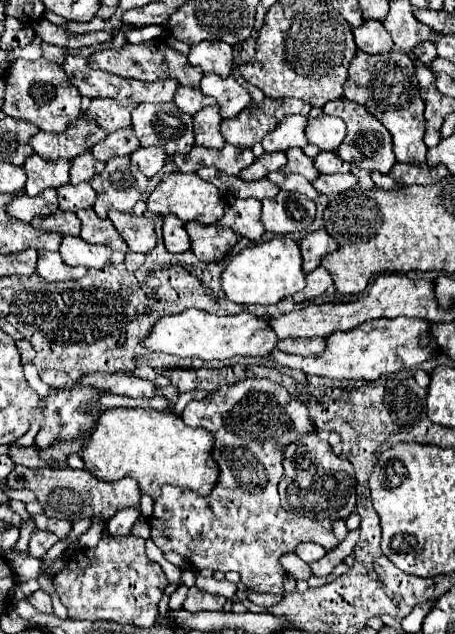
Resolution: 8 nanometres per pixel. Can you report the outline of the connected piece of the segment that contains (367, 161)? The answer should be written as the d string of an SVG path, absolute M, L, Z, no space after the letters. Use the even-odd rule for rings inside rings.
M341 97L341 99L335 99L335 101L329 101L323 111L329 111L337 117L341 117L347 125L347 135L345 135L345 141L341 143L339 147L339 157L347 163L355 161L361 169L365 171L379 171L379 173L389 173L389 169L395 165L395 155L393 155L393 149L391 149L391 135L389 131L385 129L385 125L381 125L381 121L377 121L363 105L355 103L355 101L349 101L347 97Z

